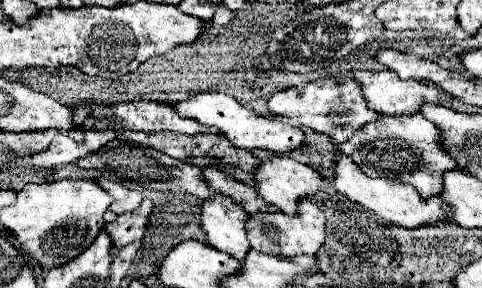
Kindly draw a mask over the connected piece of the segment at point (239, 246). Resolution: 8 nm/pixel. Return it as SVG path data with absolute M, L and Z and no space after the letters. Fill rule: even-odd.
M216 195L216 199L202 203L202 231L208 243L240 261L250 251L244 227L248 217L250 215L238 203L224 195Z

